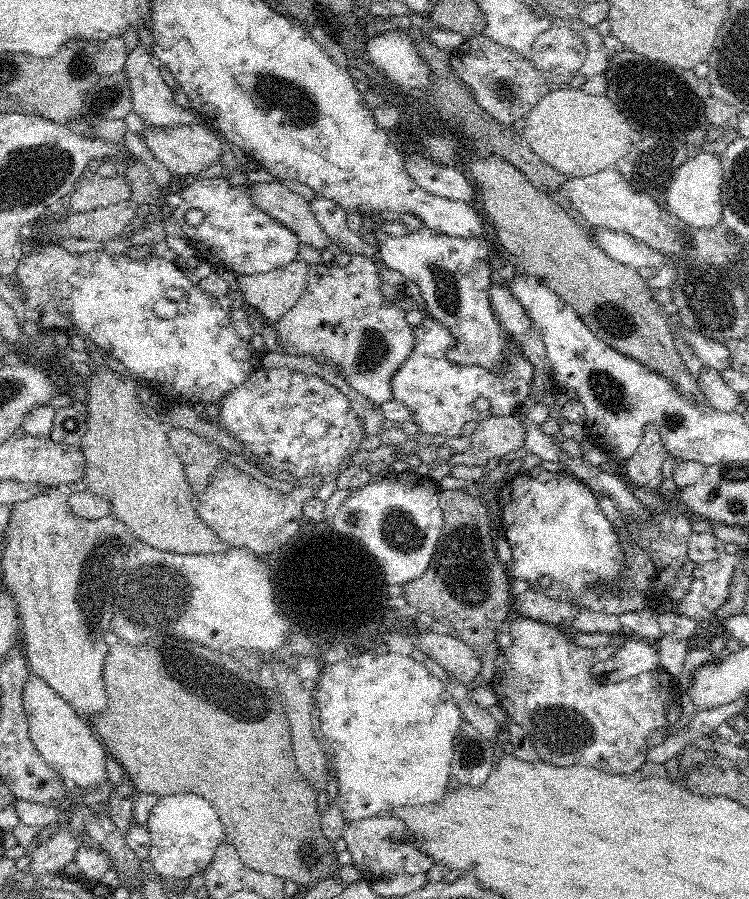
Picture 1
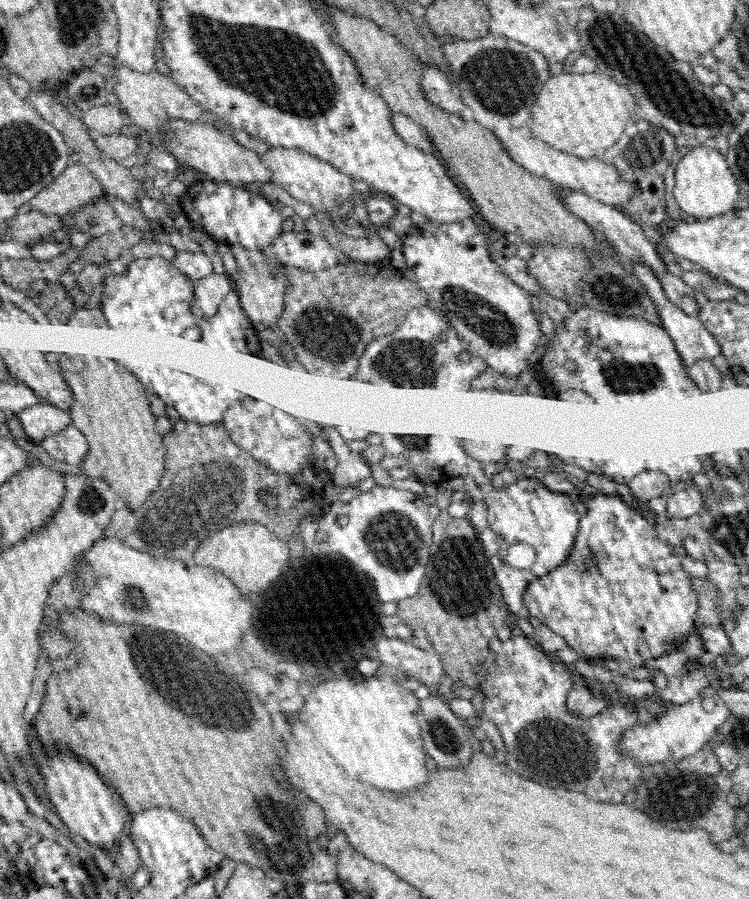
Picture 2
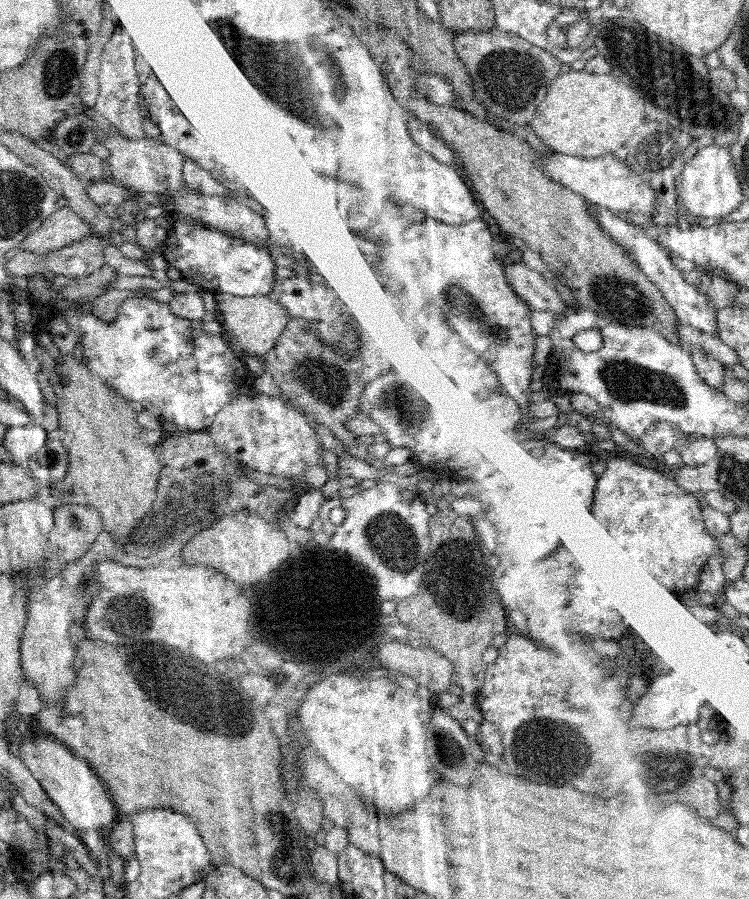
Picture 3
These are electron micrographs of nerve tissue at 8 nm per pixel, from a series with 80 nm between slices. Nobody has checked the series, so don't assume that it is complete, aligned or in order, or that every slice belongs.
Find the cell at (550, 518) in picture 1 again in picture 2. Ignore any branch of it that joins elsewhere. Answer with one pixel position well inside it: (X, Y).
(423, 379)

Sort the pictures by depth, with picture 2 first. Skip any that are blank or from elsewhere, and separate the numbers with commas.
2, 3, 1

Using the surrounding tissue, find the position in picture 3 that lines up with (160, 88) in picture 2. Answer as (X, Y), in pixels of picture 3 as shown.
(140, 140)

